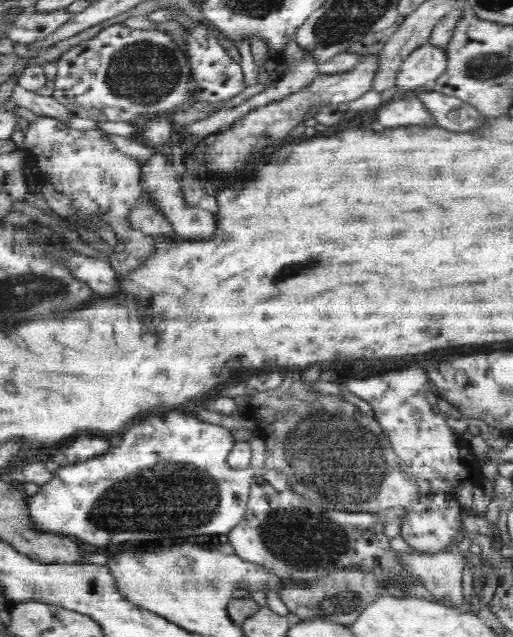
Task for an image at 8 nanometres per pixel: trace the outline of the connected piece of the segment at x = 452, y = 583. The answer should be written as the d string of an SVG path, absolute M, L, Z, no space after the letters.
M453 549L448 552L438 552L437 554L411 554L407 555L412 563L412 574L420 577L426 590L432 594L433 598L441 605L452 605L459 613L466 613L471 617L478 617L478 613L474 614L475 604L468 603L464 597L464 585L462 585L463 568L467 565L466 559L460 555L458 551Z

